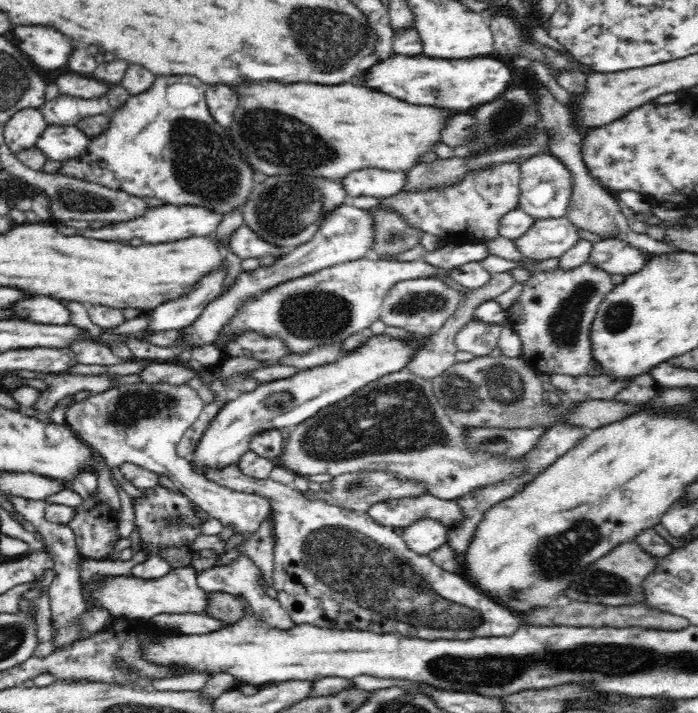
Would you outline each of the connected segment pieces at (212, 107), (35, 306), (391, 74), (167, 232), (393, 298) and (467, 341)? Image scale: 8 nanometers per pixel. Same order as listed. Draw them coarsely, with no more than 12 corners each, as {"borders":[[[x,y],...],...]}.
{"borders":[[[208,86],[210,115],[224,128],[232,124],[238,94],[228,86]],[[44,295],[16,303],[11,311],[30,322],[69,325],[71,312]],[[392,55],[363,88],[448,110],[492,102],[512,78],[497,57]],[[164,204],[127,222],[87,228],[99,241],[160,244],[216,232],[202,206]],[[442,279],[397,282],[379,320],[420,337],[457,313],[462,293]],[[474,318],[458,331],[457,351],[483,357],[498,347],[502,322]]]}

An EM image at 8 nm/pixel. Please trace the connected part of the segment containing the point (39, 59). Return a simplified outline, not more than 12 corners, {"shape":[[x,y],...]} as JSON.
{"shape":[[18,26],[20,50],[42,71],[66,66],[72,40],[50,26]]}

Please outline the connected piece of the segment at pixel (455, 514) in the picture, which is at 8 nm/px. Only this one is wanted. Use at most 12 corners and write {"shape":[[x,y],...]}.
{"shape":[[428,493],[376,502],[367,514],[405,529],[432,518],[447,532],[465,519],[457,500]]}

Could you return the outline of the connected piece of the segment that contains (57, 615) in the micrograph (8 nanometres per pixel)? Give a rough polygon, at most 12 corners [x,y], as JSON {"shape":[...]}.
{"shape":[[12,500],[43,536],[50,584],[54,651],[103,633],[86,631],[83,559],[68,525],[48,522],[48,502]]}

